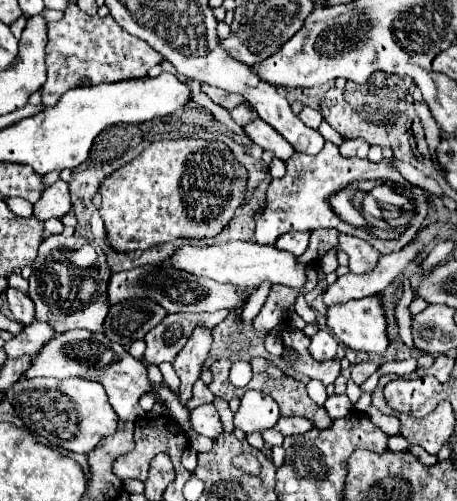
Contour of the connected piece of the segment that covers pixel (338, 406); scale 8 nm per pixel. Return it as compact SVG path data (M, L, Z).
M343 394L343 396L329 396L327 400L325 400L325 404L323 404L323 408L327 410L327 414L329 414L329 418L331 420L337 420L337 418L343 418L343 416L347 416L349 412L351 412L351 408L353 408L353 404L349 404L349 398Z

